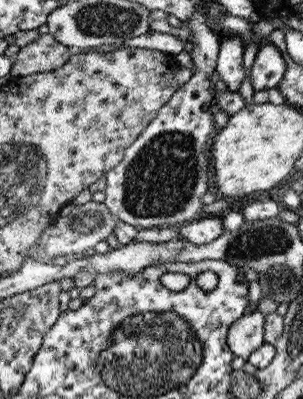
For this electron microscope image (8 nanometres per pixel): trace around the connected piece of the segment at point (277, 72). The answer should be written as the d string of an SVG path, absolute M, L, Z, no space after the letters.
M274 44L260 45L250 73L255 91L277 88L286 73L286 62Z

